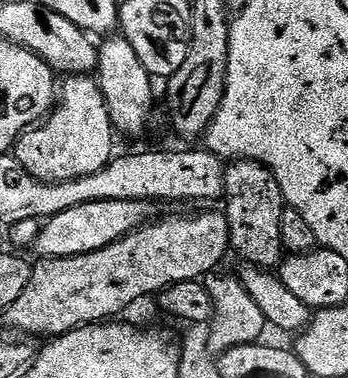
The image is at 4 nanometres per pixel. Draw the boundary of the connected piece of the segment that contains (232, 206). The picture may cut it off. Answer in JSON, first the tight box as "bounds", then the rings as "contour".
{"bounds":[225,158,285,268],"contour":[[[248,158],[232,161],[225,169],[225,213],[229,224],[231,250],[243,257],[242,261],[248,266],[262,266],[264,268],[278,267],[285,257],[283,241],[281,240],[281,216],[285,209],[283,193],[268,166],[261,162],[254,162]]]}

